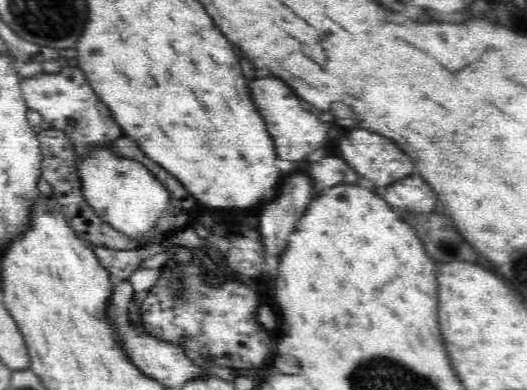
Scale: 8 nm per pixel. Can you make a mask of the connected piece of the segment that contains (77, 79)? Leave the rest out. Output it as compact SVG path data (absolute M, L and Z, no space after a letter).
M63 64L59 73L40 73L34 77L22 78L20 90L28 108L37 110L53 128L65 132L71 138L80 159L87 157L91 149L95 149L95 145L101 147L103 143L124 135L124 131L113 121L109 109L101 103L78 67Z

